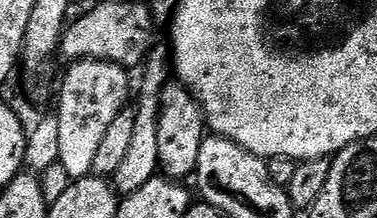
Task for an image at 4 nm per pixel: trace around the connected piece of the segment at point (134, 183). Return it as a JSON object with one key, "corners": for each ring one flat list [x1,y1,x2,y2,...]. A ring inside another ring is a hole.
{"corners":[[153,47,147,60,142,65,144,77,140,80,140,93,135,93,134,134,126,159,116,172,114,187,121,197,134,194,134,190,142,190,146,182,150,182,160,172,158,162,158,114,160,113,160,95,170,82,170,52,167,47],[136,100,136,101,135,101]]}

